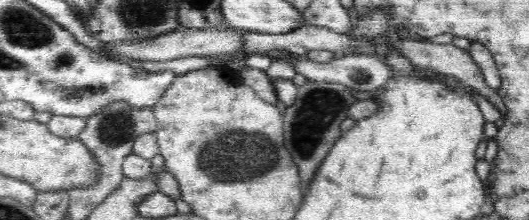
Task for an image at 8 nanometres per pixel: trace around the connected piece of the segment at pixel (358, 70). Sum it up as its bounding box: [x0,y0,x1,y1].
[294,54,393,91]

